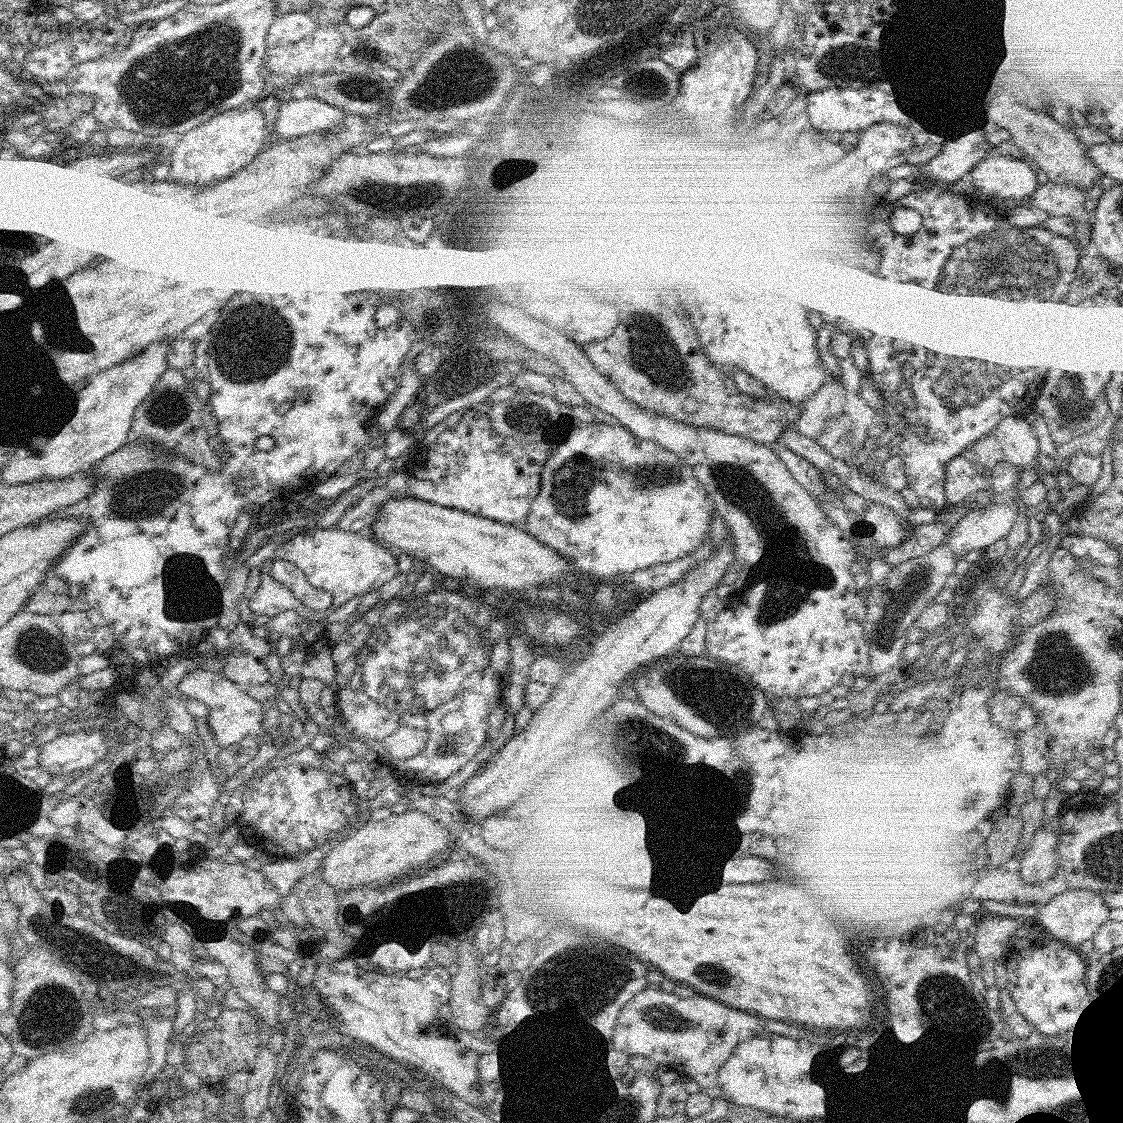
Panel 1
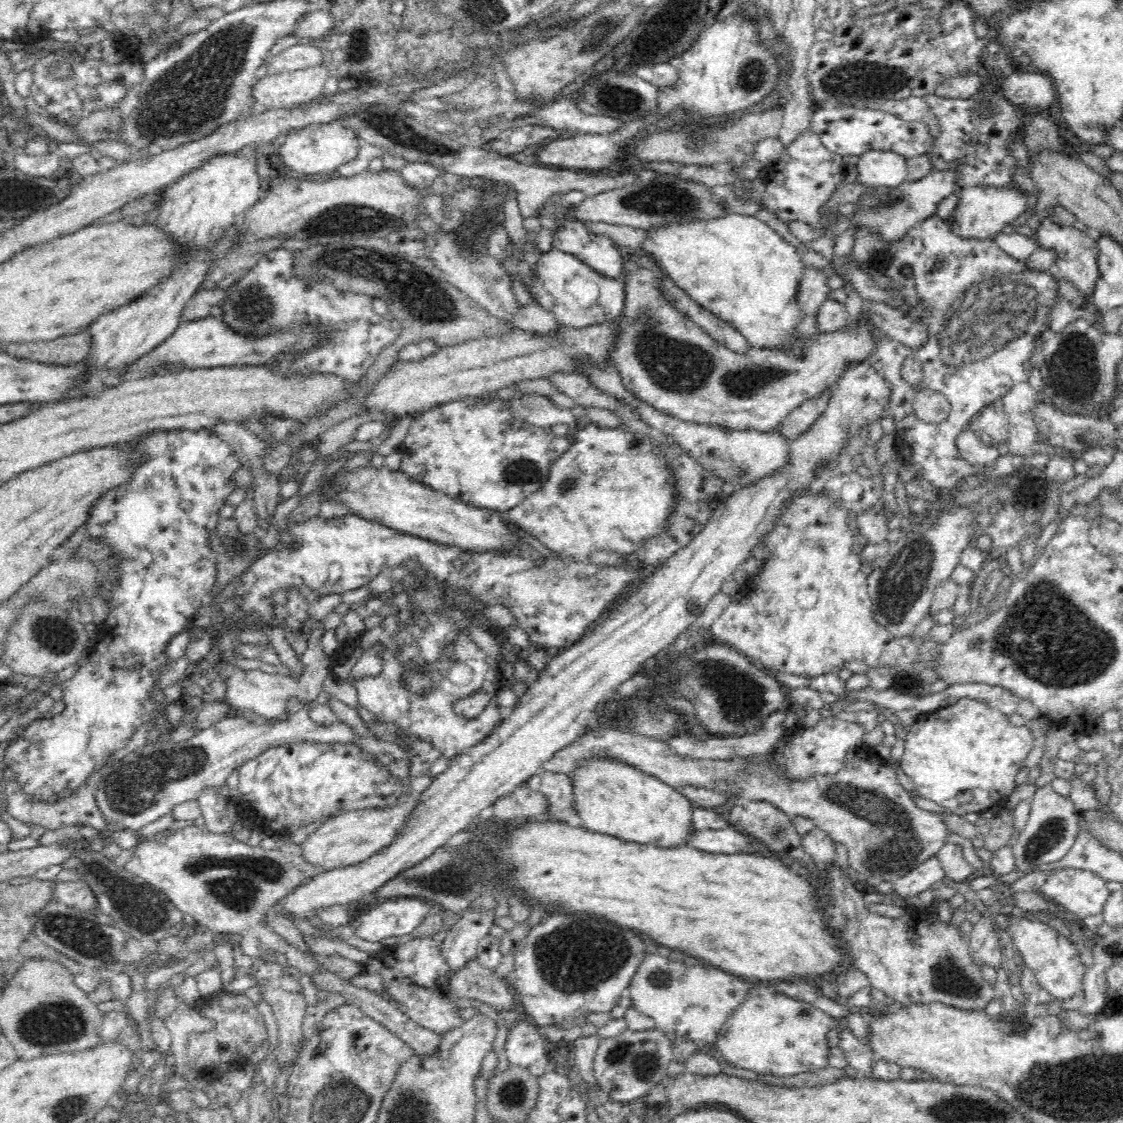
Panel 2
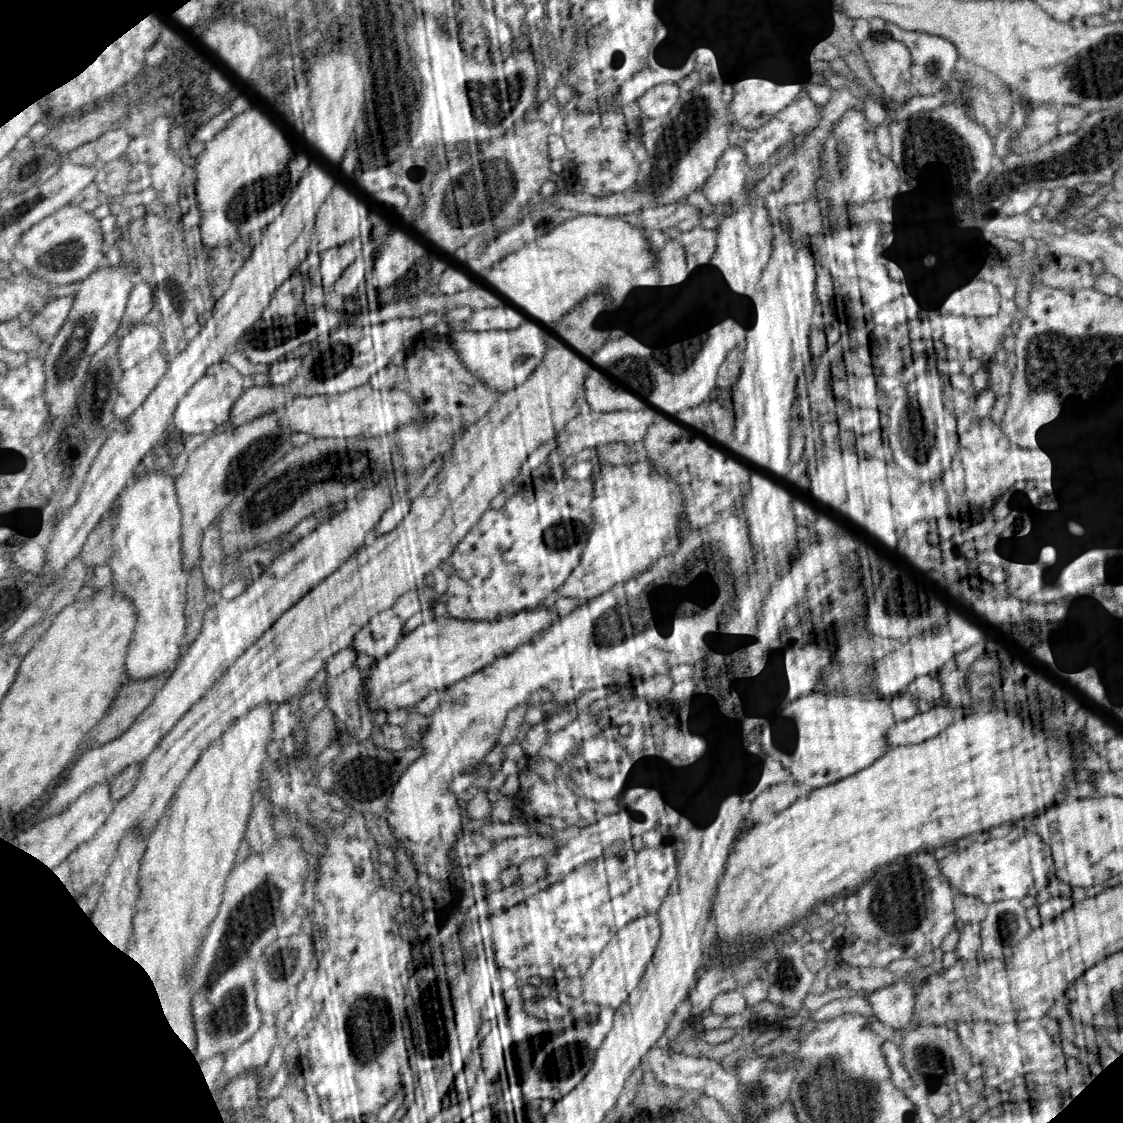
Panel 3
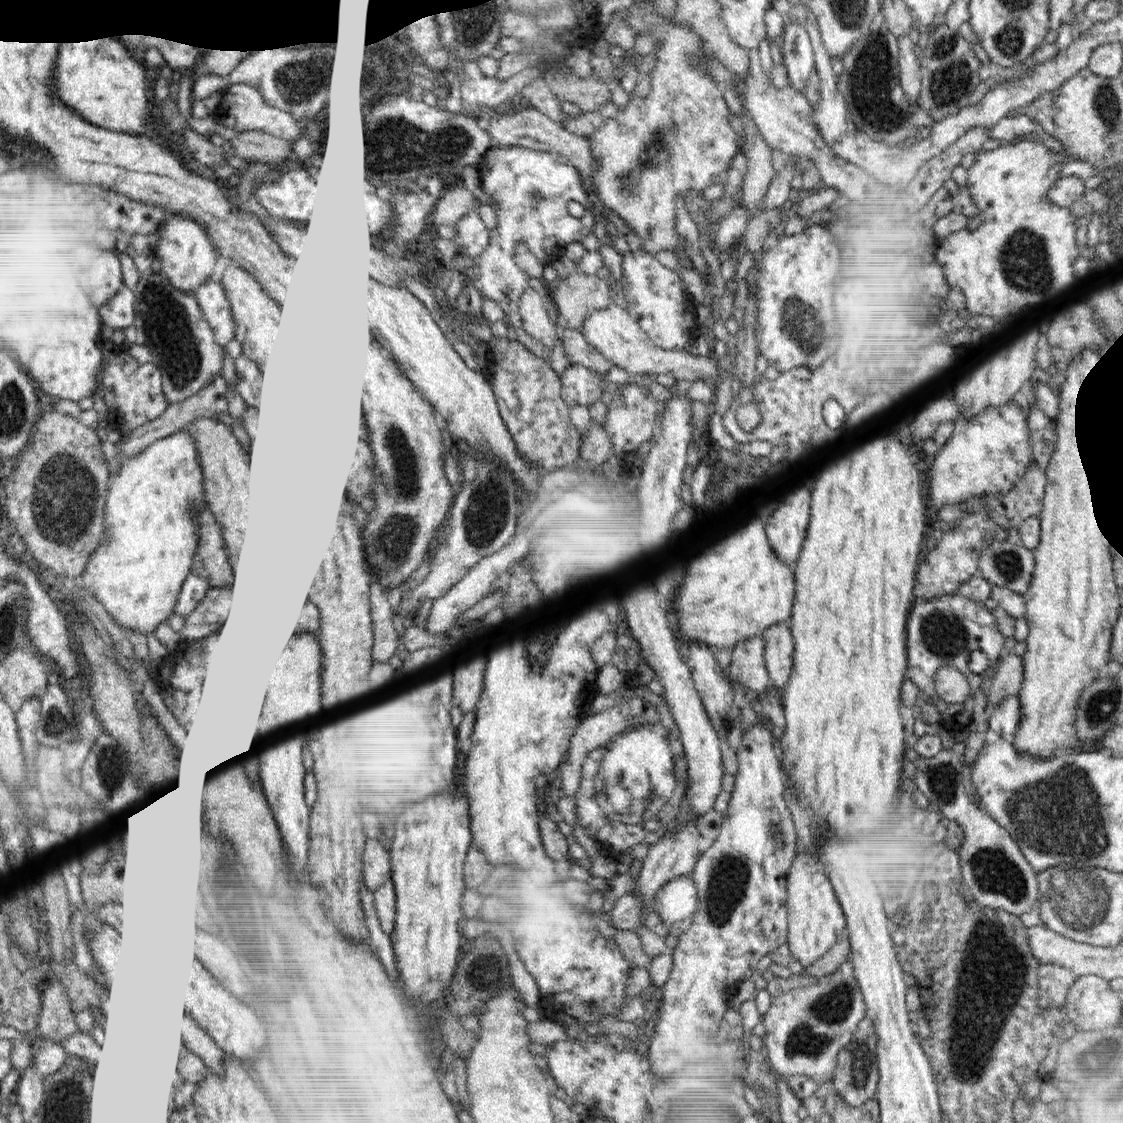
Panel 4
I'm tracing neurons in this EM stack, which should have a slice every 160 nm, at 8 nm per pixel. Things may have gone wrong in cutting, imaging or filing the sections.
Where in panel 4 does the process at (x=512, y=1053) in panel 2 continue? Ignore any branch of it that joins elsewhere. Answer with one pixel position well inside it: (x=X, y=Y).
(x=1004, y=720)

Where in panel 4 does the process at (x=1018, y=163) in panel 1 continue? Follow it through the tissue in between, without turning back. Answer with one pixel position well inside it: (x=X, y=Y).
(x=188, y=255)

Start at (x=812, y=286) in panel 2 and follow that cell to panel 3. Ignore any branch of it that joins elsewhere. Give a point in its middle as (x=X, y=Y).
(x=671, y=257)

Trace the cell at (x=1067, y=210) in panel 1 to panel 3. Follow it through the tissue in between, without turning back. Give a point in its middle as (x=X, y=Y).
(x=890, y=63)

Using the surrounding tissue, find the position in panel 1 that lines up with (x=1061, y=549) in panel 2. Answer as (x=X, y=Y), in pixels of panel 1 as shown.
(x=1059, y=571)

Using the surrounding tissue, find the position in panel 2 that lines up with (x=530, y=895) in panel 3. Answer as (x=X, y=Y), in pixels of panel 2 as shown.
(x=294, y=737)

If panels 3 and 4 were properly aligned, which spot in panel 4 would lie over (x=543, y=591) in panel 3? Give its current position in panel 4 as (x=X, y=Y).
(x=452, y=703)

